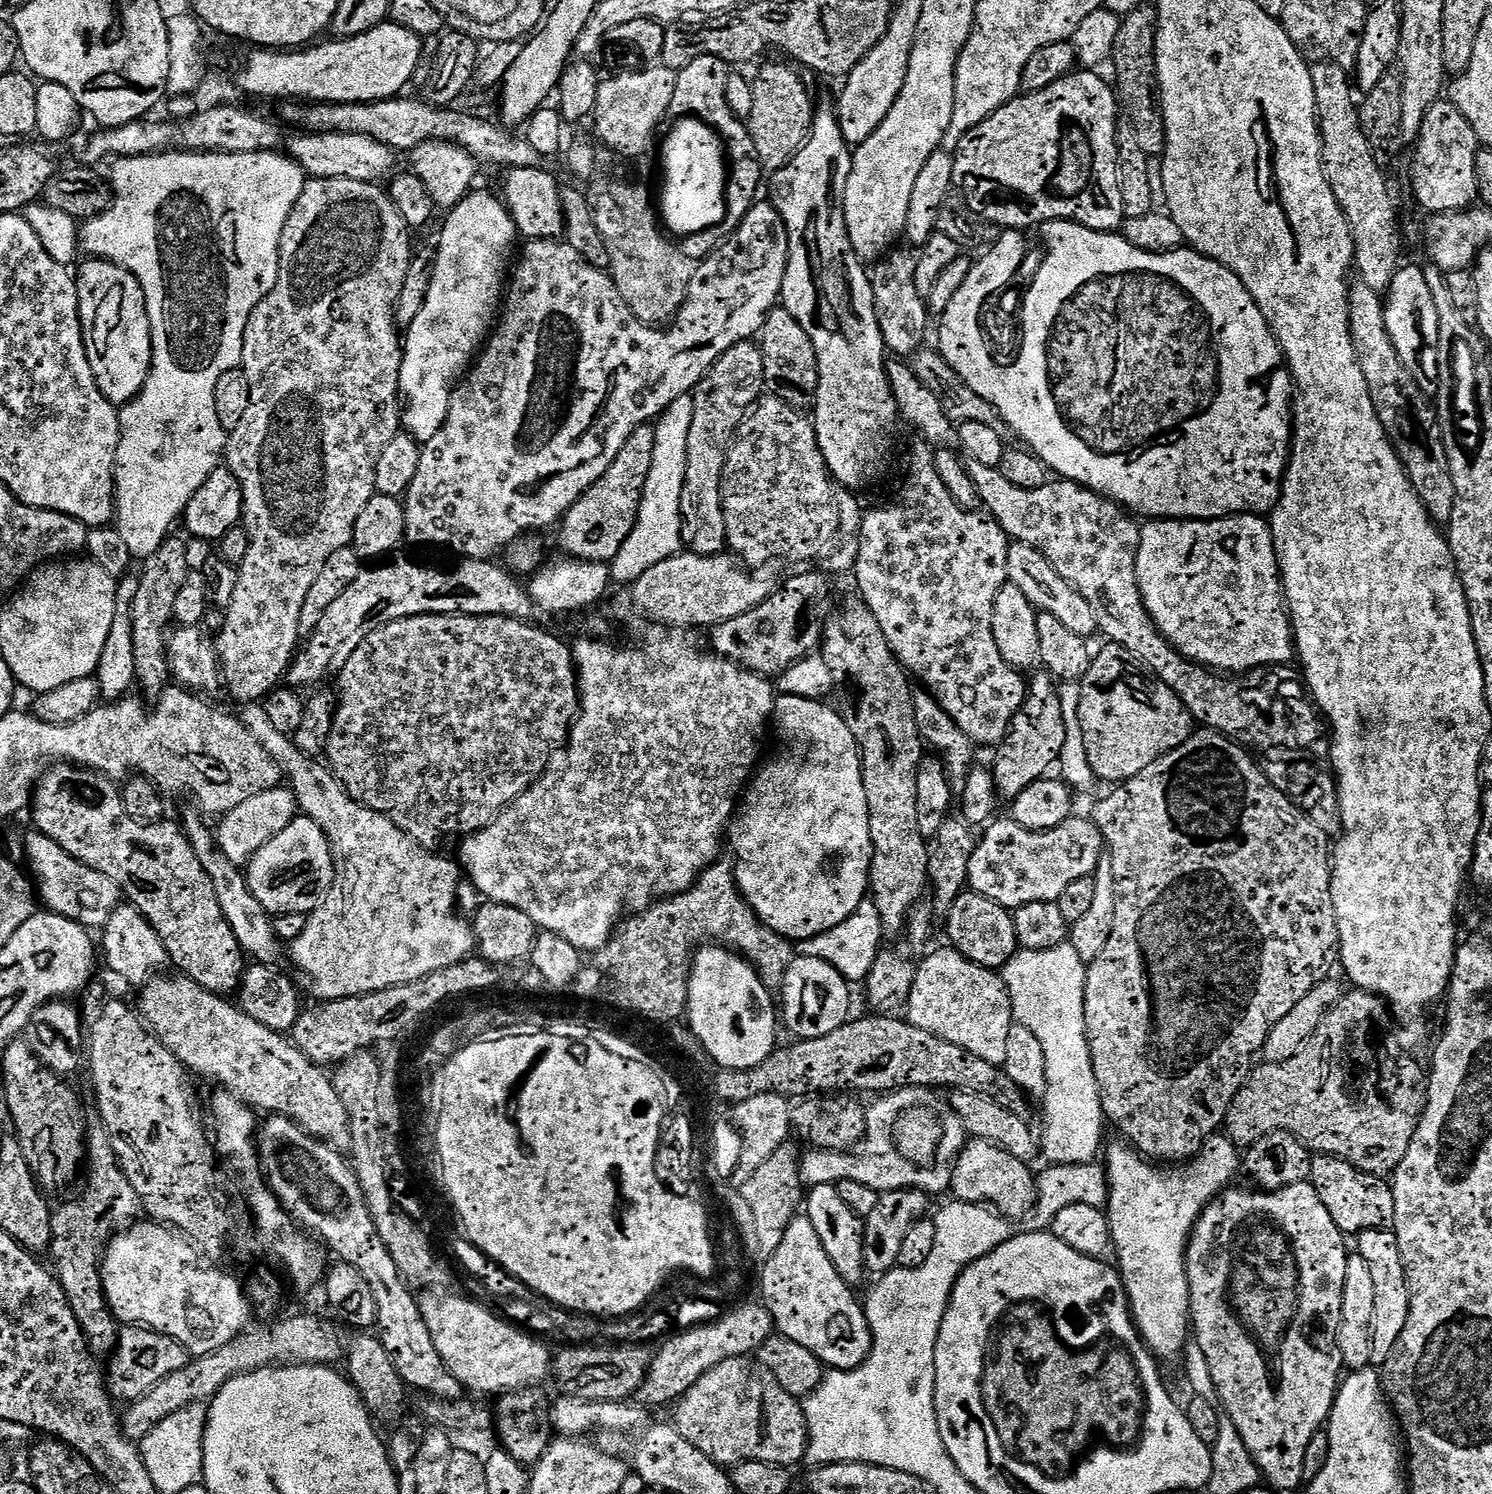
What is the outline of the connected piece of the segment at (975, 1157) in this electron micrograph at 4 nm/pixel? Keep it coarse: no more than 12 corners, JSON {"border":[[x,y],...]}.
{"border":[[973,1139],[951,1191],[1005,1218],[1033,1215],[1038,1180],[1027,1163]]}

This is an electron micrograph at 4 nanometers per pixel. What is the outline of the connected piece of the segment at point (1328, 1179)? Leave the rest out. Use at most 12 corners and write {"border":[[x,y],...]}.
{"border":[[1313,1155],[1310,1183],[1345,1234],[1392,1228],[1387,1179]]}

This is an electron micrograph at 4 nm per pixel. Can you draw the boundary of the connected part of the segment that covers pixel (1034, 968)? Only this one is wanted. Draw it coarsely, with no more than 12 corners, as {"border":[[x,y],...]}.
{"border":[[1071,943],[1002,975],[1046,1054],[1043,1147],[1093,1163],[1106,1117]]}

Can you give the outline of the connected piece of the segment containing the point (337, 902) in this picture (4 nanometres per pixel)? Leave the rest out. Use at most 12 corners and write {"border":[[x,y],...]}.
{"border":[[267,707],[244,725],[336,857],[291,941],[323,1001],[469,959],[458,868]]}

